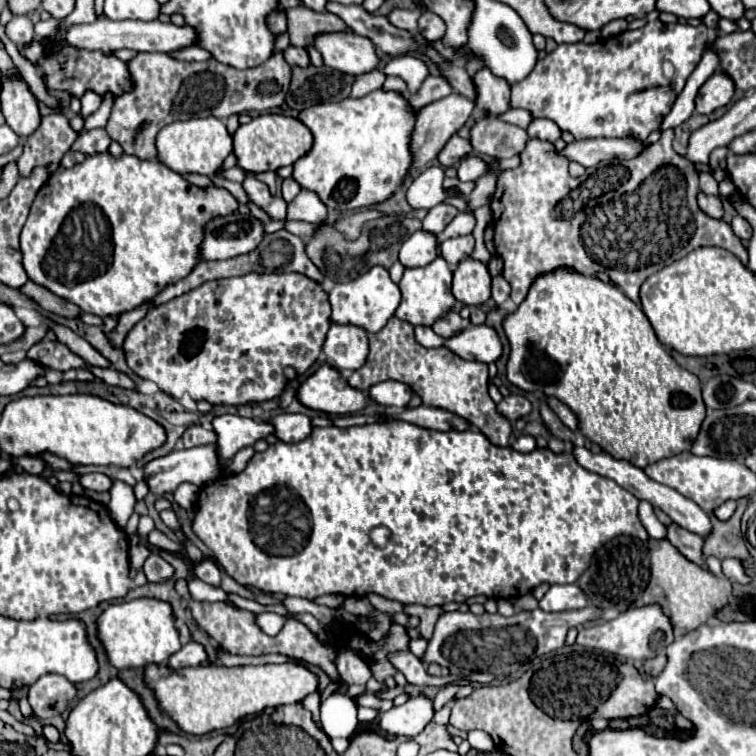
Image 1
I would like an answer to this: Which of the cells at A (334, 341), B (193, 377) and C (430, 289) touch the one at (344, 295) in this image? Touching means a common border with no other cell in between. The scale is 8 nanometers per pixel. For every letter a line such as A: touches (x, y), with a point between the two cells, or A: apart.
A: touches (353, 324)
B: touches (330, 308)
C: touches (400, 299)

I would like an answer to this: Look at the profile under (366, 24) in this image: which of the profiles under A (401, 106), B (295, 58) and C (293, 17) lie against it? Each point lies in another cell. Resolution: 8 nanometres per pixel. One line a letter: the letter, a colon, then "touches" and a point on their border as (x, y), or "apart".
A: apart
B: apart
C: touches (340, 19)

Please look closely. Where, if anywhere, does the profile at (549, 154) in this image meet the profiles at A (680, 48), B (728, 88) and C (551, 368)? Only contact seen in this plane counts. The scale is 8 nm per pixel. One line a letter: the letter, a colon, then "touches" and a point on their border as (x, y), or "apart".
A: touches (683, 87)
B: touches (700, 88)
C: touches (551, 273)

